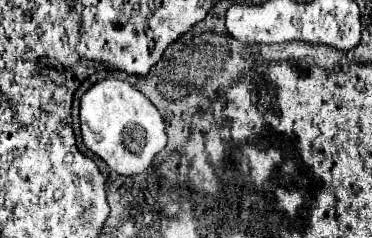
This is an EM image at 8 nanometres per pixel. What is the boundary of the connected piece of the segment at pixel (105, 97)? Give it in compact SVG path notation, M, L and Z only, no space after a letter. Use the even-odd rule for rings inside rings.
M104 79L92 85L80 99L80 129L84 145L98 155L118 175L138 175L146 171L154 155L164 149L164 121L156 107L130 83Z

